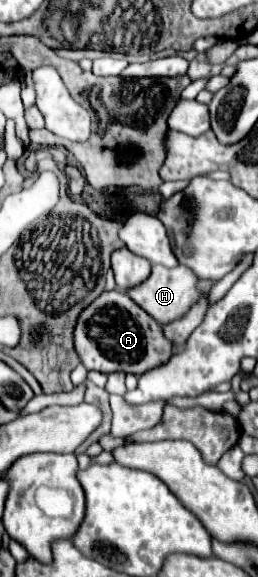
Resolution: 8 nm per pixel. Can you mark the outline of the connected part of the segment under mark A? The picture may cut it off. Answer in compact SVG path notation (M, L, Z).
M103 291L89 307L85 307L81 317L77 317L73 341L81 363L87 369L101 373L123 371L143 375L169 361L173 355L173 345L165 339L161 325L153 321L149 313L141 311L141 307L123 291Z

